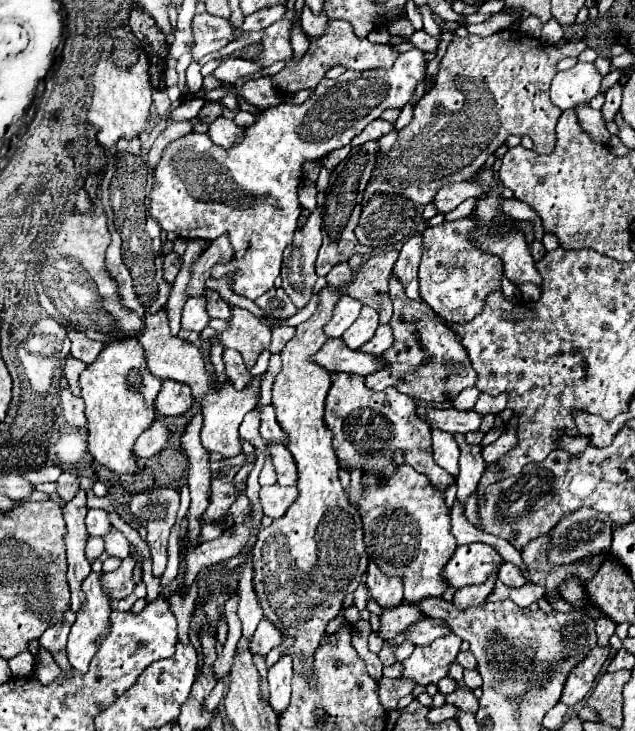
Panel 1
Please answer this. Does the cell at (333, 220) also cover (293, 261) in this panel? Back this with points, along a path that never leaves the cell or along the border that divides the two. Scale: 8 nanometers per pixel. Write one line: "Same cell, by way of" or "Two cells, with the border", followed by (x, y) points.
Two cells, with the border (319, 277), (315, 271), (315, 263), (323, 242), (323, 236), (321, 231), (323, 222), (323, 210)

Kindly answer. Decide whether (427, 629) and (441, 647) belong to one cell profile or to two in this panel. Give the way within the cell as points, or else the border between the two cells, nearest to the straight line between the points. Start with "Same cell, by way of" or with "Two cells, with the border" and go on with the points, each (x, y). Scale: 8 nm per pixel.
Two cells, with the border (415, 646), (425, 646), (431, 644), (431, 641), (436, 640), (436, 638), (446, 636), (446, 634), (451, 633)

